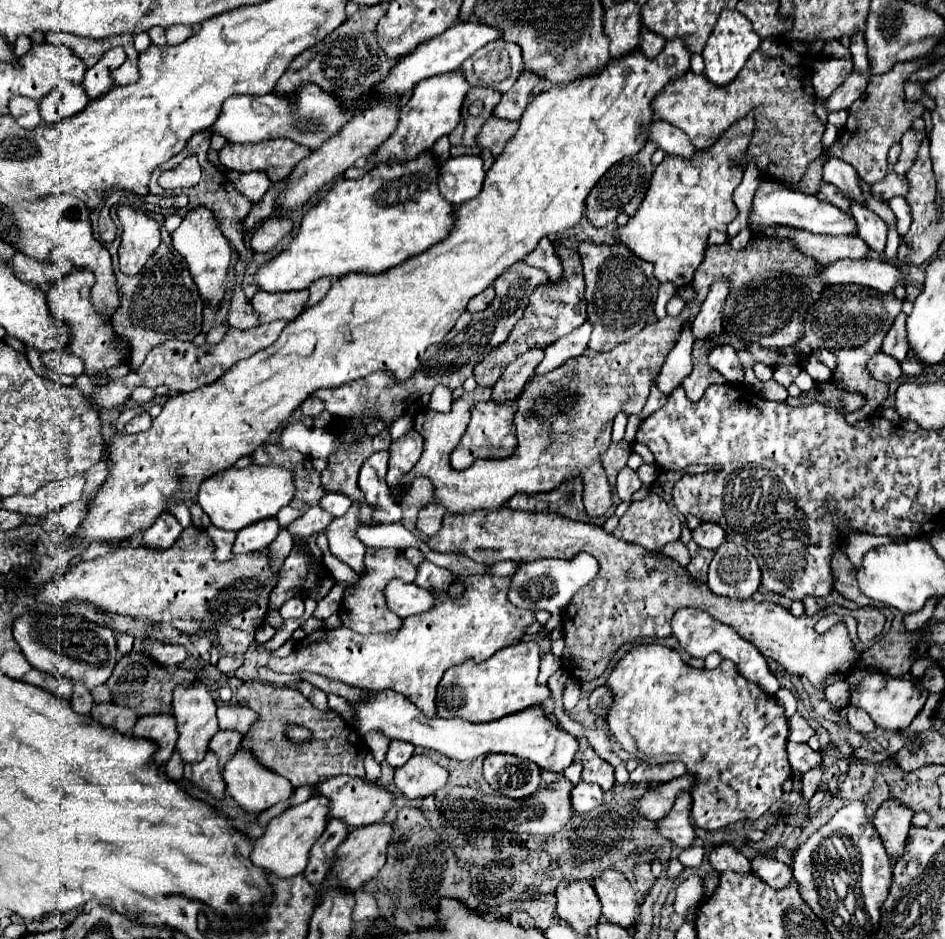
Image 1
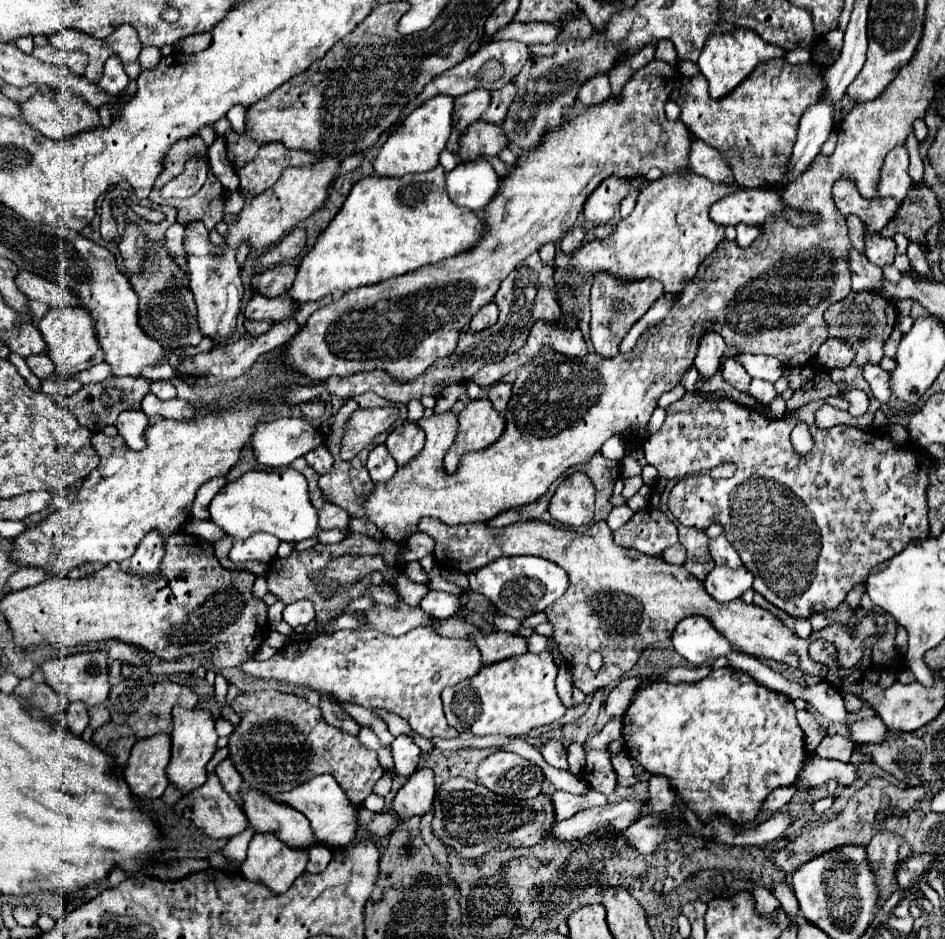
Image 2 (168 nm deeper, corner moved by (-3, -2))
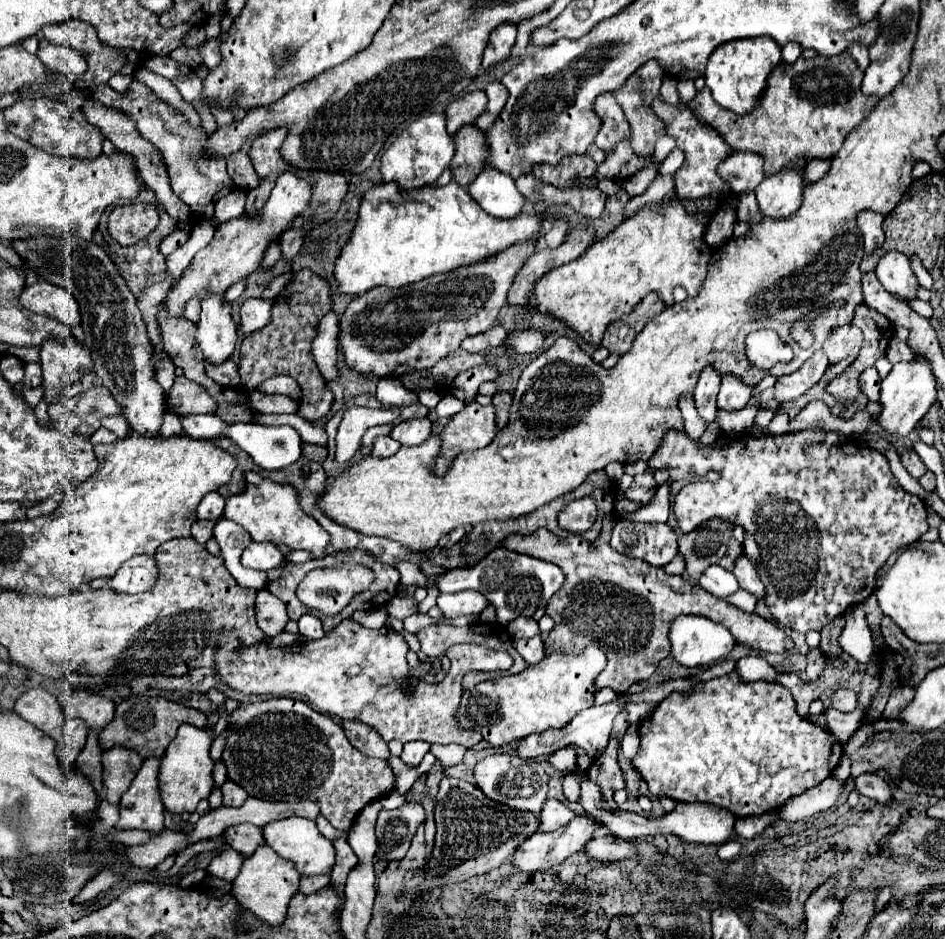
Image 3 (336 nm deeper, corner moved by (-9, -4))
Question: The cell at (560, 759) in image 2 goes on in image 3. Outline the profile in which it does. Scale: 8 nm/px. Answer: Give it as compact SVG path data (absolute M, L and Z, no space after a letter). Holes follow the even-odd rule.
M569 775L569 779L563 781L563 789L565 789L567 801L577 801L577 775Z

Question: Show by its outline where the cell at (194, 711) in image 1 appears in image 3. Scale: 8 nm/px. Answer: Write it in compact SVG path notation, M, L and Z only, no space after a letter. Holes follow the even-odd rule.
M181 725L175 739L169 743L165 753L161 755L161 765L159 765L159 791L161 791L161 801L163 807L171 815L183 815L183 813L193 813L197 803L201 799L207 799L211 789L213 789L213 761L209 757L209 747L213 743L211 729L197 729L189 725Z

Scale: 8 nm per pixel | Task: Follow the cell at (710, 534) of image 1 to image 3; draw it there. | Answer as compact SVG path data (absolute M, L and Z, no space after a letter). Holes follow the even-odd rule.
M741 557L737 561L737 567L735 567L733 573L735 573L741 589L753 593L757 599L763 599L765 597L765 585L761 583L761 579L759 579L753 563L747 557Z

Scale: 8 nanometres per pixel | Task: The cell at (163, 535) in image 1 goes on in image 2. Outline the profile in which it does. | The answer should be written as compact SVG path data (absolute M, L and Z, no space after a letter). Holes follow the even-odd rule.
M151 531L131 557L129 569L137 575L157 575L159 563L165 555L165 537L159 531Z

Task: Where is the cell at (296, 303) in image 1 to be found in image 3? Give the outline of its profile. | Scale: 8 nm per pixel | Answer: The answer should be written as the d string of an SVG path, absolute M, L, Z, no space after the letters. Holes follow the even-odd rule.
M247 299L239 309L239 325L243 335L249 335L265 327L271 319L271 301L267 299Z

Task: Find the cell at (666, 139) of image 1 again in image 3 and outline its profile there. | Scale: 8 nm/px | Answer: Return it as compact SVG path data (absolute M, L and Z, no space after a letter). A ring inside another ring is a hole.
M751 151L733 153L731 157L727 157L721 163L719 173L725 181L729 181L731 189L735 193L753 191L765 179L763 157L759 153L751 153Z

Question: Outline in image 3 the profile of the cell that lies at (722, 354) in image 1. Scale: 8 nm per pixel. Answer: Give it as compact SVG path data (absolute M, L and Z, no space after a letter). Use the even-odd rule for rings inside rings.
M729 375L721 383L721 391L717 397L717 409L737 411L747 405L751 399L753 387L745 387L745 383L737 383L737 379L729 379Z

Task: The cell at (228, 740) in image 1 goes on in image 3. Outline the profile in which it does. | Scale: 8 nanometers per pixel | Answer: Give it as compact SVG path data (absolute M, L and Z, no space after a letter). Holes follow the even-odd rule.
M227 781L221 787L221 791L223 791L223 805L225 807L241 807L247 799L245 791L241 787L237 787L237 783L233 783L233 781Z

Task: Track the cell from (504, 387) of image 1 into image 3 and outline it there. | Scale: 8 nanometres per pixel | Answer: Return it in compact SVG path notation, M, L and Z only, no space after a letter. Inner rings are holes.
M499 391L497 395L493 395L493 407L495 407L495 421L497 421L497 429L503 429L509 421L509 407L511 407L511 395L505 391Z

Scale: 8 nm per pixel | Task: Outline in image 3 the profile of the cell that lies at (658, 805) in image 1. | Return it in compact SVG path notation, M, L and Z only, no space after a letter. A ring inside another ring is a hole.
M573 817L565 827L559 827L557 831L545 835L541 831L533 833L529 839L525 839L517 851L509 857L511 865L517 869L517 871L523 871L523 873L537 873L537 871L543 871L543 869L549 869L553 865L559 865L563 863L569 855L581 851L581 847L585 847L585 843L589 839L593 839L593 833L601 829L601 823L597 821L591 821L587 817Z

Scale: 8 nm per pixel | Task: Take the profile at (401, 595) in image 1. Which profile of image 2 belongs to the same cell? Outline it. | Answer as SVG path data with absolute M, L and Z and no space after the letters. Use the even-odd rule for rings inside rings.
M429 591L419 603L419 607L435 619L447 619L461 609L461 601L457 595L445 591Z

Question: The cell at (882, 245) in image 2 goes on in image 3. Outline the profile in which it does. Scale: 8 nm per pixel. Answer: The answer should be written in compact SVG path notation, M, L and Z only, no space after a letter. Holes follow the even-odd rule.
M889 251L883 255L883 259L877 265L877 279L881 281L881 285L885 287L885 291L889 291L891 295L895 295L897 299L909 303L913 299L917 299L917 277L911 271L909 259L899 253L899 251Z

